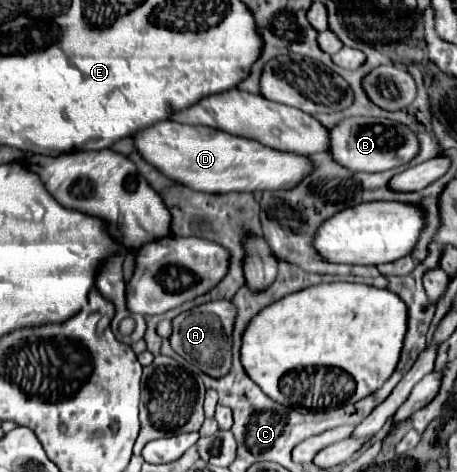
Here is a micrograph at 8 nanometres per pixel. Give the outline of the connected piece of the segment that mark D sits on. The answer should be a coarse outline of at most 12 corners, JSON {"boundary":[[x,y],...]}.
{"boundary":[[202,125],[134,135],[168,179],[202,193],[282,191],[310,157]]}

